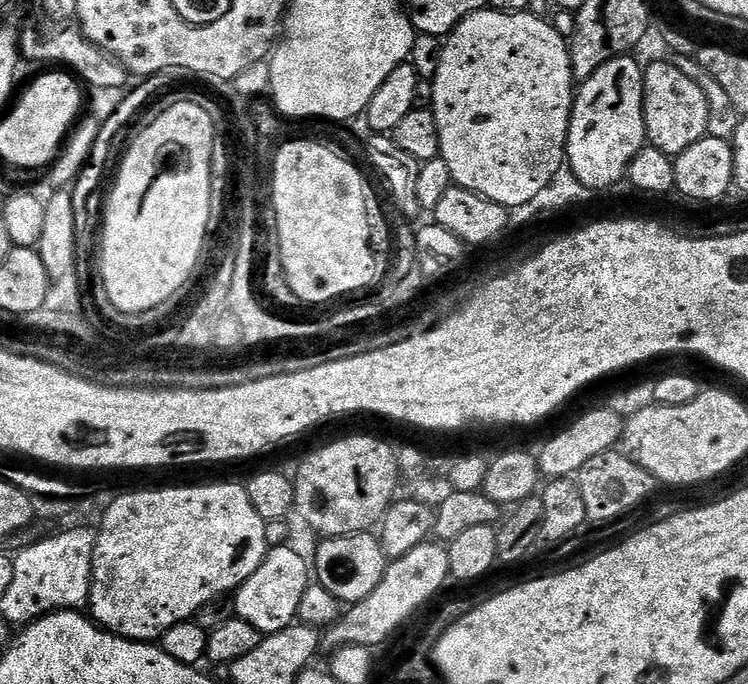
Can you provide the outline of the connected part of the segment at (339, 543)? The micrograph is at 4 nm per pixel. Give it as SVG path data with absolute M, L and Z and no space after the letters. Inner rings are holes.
M371 531L355 532L349 536L330 536L321 539L316 551L314 580L315 583L326 586L326 590L330 590L330 594L334 594L334 598L338 598L341 605L351 606L362 602L362 598L368 597L377 588L378 582L382 582L382 574L386 574L389 563L379 535L373 534Z

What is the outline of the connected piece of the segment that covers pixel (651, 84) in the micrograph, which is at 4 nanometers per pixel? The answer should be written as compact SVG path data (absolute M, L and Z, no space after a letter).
M667 59L656 60L644 68L644 121L648 144L662 154L678 157L708 135L712 105L702 94L702 86L693 82Z

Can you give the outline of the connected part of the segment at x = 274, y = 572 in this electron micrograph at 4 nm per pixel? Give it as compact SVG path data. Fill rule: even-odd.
M286 546L269 547L266 558L250 578L234 593L234 612L239 619L250 622L262 634L281 632L289 628L298 617L298 606L302 594L306 594L310 583L309 561L298 558L294 550Z

